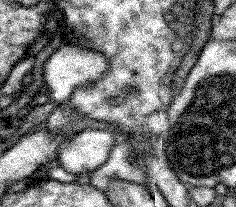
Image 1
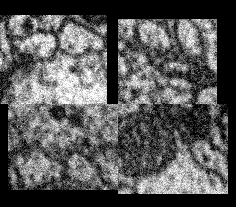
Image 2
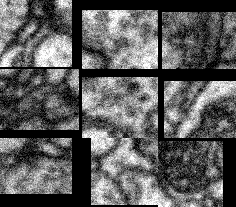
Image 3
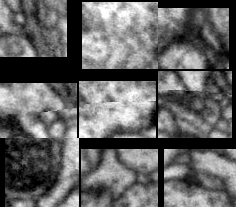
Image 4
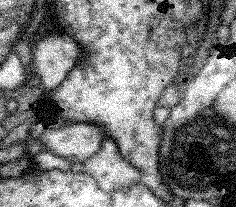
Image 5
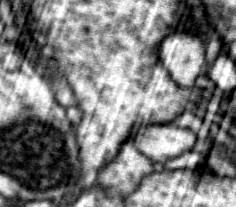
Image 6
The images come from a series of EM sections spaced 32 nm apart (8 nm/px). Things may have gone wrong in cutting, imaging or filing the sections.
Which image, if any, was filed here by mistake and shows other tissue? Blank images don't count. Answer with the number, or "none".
2

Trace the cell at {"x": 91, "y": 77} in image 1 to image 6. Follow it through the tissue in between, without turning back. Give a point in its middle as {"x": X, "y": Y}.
{"x": 183, "y": 54}

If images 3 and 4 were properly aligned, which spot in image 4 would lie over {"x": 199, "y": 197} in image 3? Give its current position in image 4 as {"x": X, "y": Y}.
{"x": 10, "y": 195}

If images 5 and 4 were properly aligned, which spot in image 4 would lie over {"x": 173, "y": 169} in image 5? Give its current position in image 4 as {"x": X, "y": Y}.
{"x": 49, "y": 169}

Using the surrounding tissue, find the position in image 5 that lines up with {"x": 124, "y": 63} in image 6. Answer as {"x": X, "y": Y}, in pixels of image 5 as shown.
{"x": 111, "y": 63}

